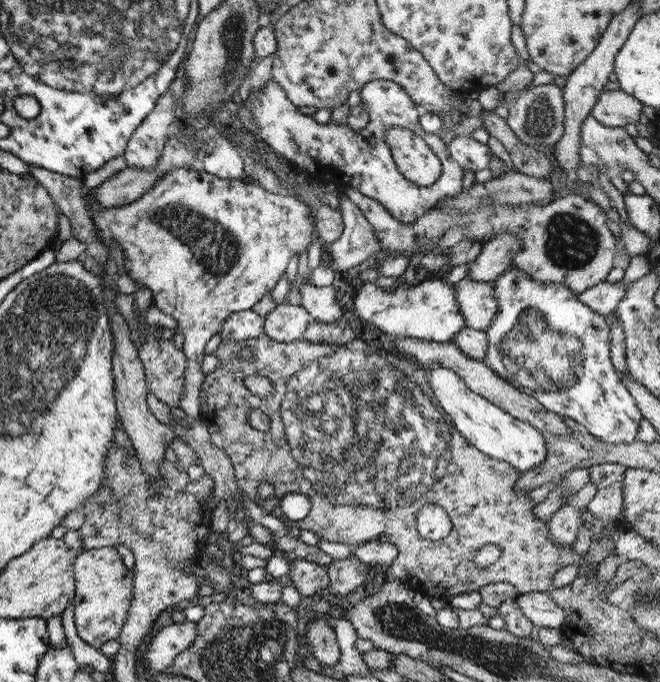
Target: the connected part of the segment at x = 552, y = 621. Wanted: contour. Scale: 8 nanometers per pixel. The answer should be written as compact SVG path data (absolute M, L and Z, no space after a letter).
M531 591L519 594L514 601L535 628L559 628L564 623L565 611L554 603L548 593Z

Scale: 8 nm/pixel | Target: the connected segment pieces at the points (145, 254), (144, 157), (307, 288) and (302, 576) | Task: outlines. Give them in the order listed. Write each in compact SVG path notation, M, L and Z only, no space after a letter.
M172 168L162 174L133 204L98 208L92 212L92 221L100 241L108 246L109 251L114 244L121 248L127 276L151 291L152 304L163 314L171 316L184 336L185 382L178 408L192 422L200 418L199 390L204 377L200 364L207 341L218 333L229 314L250 310L271 292L283 275L289 259L301 254L312 240L315 211L315 207L299 197L275 194L241 178L221 179L201 168Z
M171 92L163 93L156 100L153 110L131 133L122 154L127 167L150 172L155 166L168 138L168 133L173 127L175 99L176 97Z
M311 280L305 281L299 288L299 302L300 306L311 315L312 321L331 323L343 320L332 287L319 288L313 286Z
M297 558L289 561L289 564L286 576L300 595L312 595L329 585L326 567Z

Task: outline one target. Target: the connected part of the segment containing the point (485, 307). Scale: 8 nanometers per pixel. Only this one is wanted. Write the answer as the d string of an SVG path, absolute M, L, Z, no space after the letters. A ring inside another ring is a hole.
M463 276L451 286L465 327L479 331L487 330L491 326L494 313L497 312L492 282L471 281Z

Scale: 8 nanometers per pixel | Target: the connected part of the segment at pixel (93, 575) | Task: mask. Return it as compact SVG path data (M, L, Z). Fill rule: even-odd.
M113 547L93 548L82 550L74 558L72 566L74 574L74 596L72 598L74 627L76 635L93 648L99 651L99 647L107 640L113 640L125 622L133 596L132 570L127 571L121 563L121 557Z

